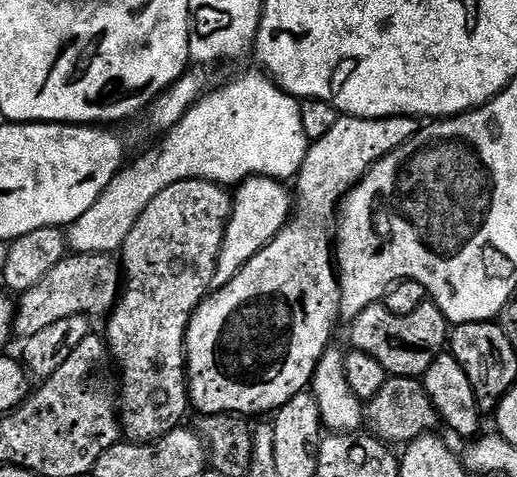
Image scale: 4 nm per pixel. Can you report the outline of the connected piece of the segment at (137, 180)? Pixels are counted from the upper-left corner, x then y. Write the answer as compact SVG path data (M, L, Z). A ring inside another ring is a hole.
M262 77L255 87L238 87L234 83L226 83L223 87L207 90L202 98L194 103L188 113L175 125L172 130L165 132L162 148L159 151L150 151L142 155L134 164L123 166L122 170L114 176L113 181L106 186L104 193L84 213L84 217L77 219L68 228L68 247L71 252L83 255L105 255L114 253L121 248L122 243L128 237L132 225L148 209L152 197L168 185L185 179L207 179L210 183L242 183L253 175L259 175L262 179L290 179L297 176L302 168L302 162L306 156L308 140L304 133L304 127L300 125L299 100L288 92L280 90L272 79Z

